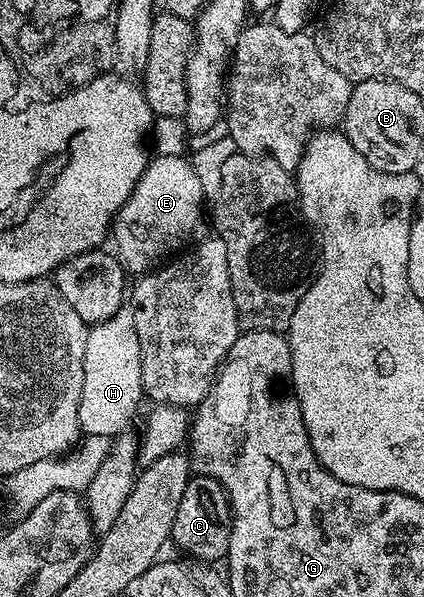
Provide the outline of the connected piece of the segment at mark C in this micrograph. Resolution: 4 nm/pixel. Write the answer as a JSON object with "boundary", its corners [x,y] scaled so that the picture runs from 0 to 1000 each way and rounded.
{"boundary":[[[453,797],[436,816],[436,829],[427,829],[427,844],[417,848],[401,905],[415,906],[446,931],[462,933],[462,941],[517,943],[540,923],[542,894],[545,838],[535,834],[531,816],[521,816],[521,809],[500,799]]]}

